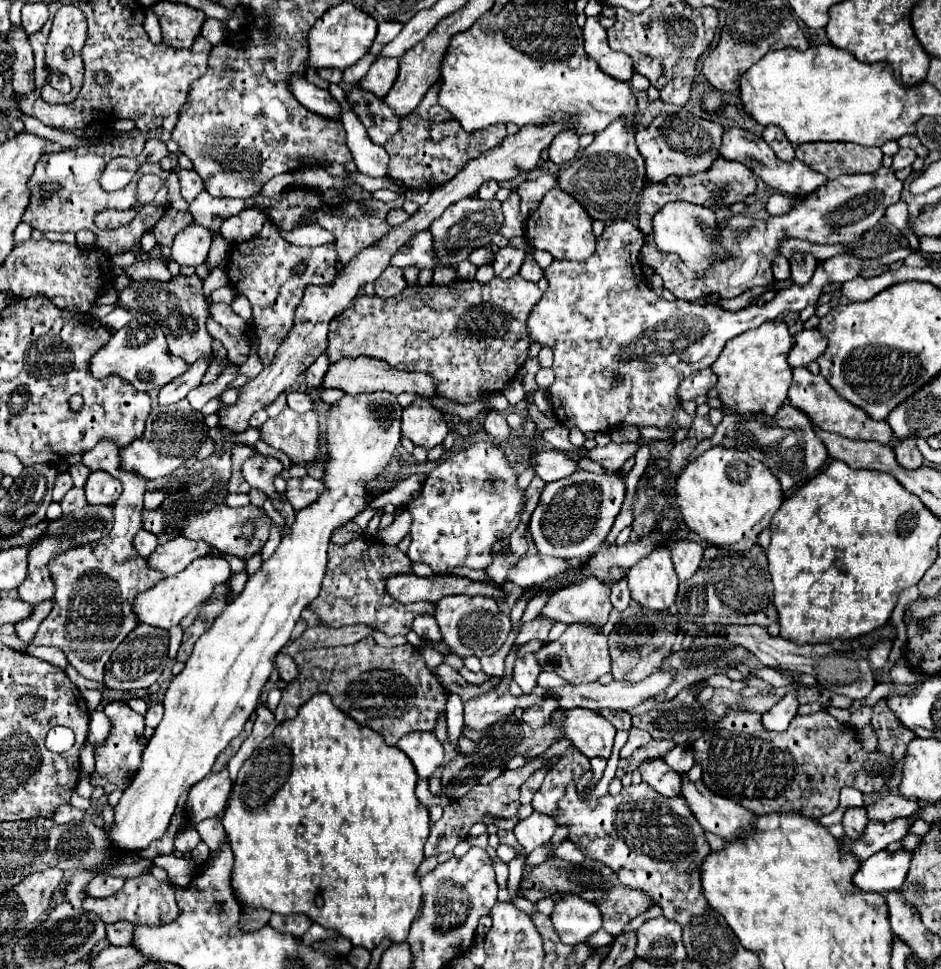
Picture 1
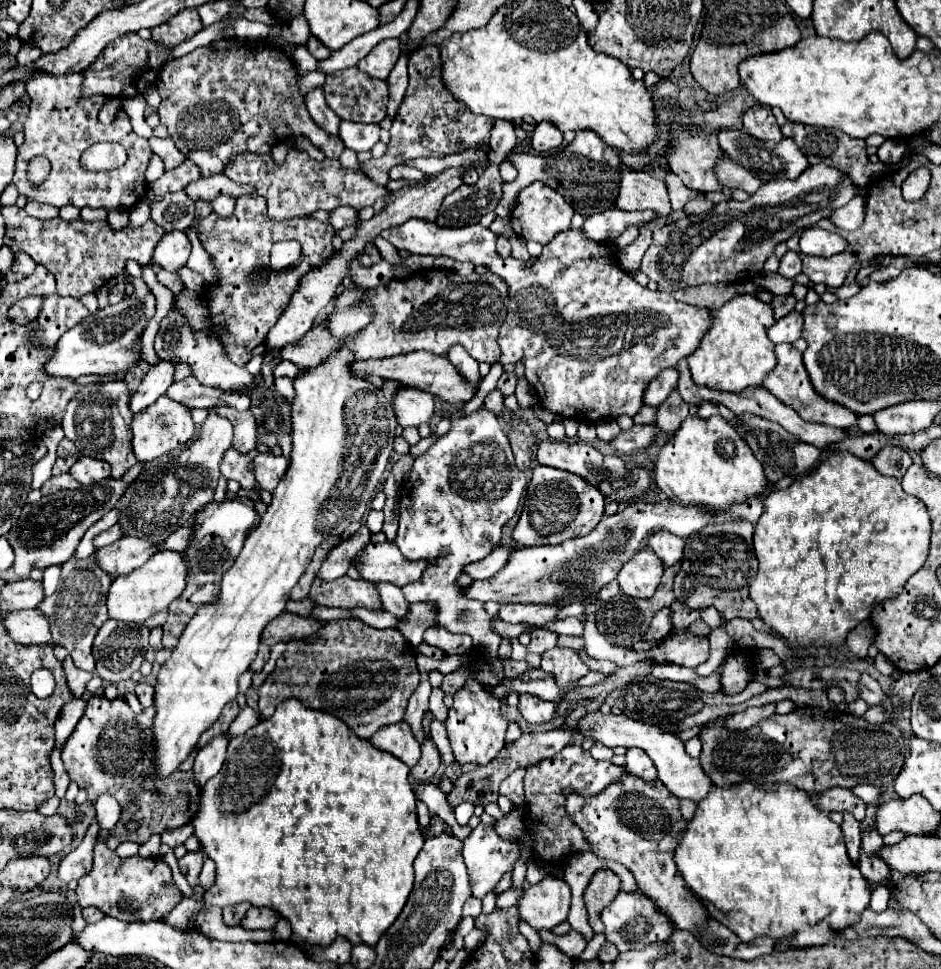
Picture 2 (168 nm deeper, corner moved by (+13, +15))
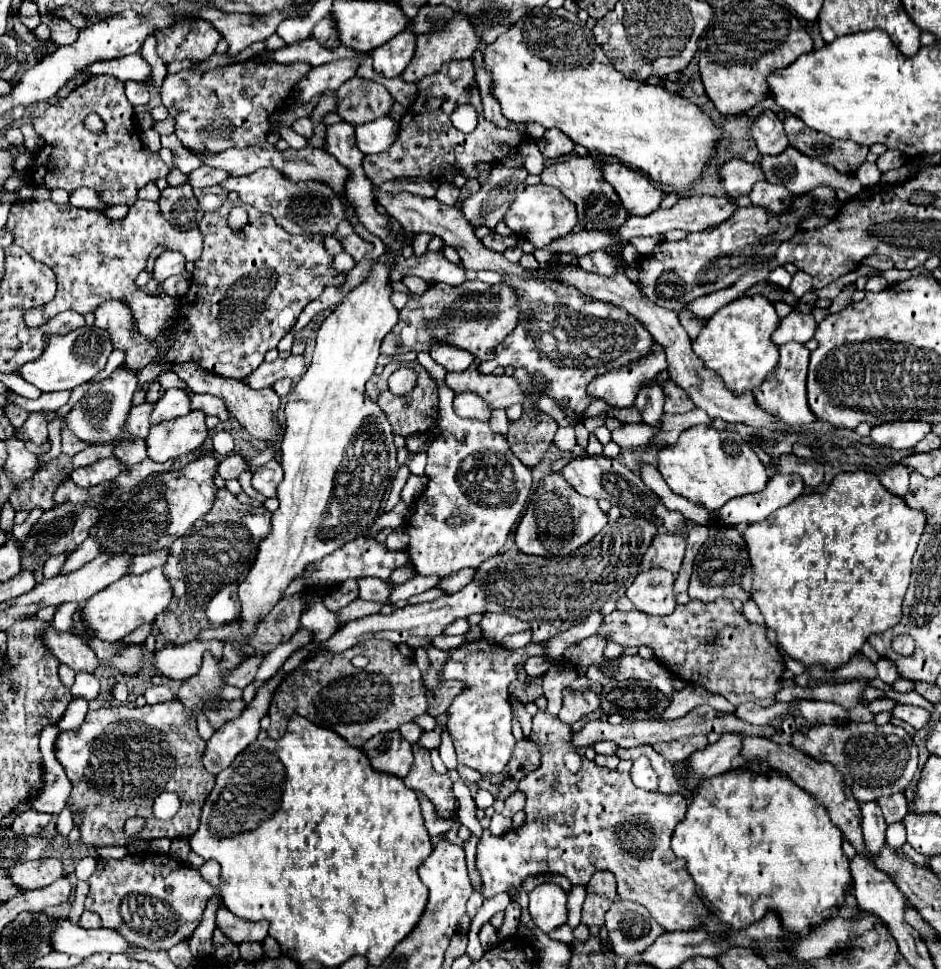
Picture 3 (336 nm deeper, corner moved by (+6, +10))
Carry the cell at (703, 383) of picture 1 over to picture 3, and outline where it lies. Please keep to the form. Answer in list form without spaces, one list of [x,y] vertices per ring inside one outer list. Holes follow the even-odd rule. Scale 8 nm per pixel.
[[[654,383],[650,387],[644,387],[638,397],[636,397],[636,407],[640,409],[640,415],[642,415],[642,421],[646,425],[658,425],[658,421],[662,419],[662,405],[666,401],[666,395],[664,395],[664,389],[662,389],[662,383]]]

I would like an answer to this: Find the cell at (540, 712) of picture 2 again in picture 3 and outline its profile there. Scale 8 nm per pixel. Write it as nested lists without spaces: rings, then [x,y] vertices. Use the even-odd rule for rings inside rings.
[[[538,711],[534,715],[530,739],[538,739],[540,743],[542,765],[538,771],[528,773],[518,785],[518,789],[526,793],[526,823],[522,829],[500,837],[494,837],[488,829],[484,829],[476,853],[476,869],[482,879],[482,897],[490,899],[498,893],[510,893],[512,889],[518,889],[526,877],[542,873],[558,873],[568,877],[574,885],[586,885],[596,871],[606,869],[616,875],[618,895],[644,905],[666,931],[696,929],[698,921],[702,921],[708,911],[696,895],[694,879],[688,875],[684,861],[678,859],[670,847],[674,827],[686,815],[688,801],[684,803],[684,797],[680,795],[664,795],[658,791],[652,793],[634,787],[630,773],[600,767],[580,755],[570,745],[570,735],[570,725],[560,721],[550,711]]]

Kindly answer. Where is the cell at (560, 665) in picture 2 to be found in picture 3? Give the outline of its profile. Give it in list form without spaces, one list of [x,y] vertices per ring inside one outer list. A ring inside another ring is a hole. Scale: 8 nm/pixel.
[[[564,687],[562,695],[564,695],[564,703],[562,703],[562,709],[560,709],[558,717],[562,721],[566,721],[568,725],[572,725],[574,721],[578,721],[580,717],[584,717],[586,713],[594,711],[600,705],[598,693],[594,693],[590,689],[576,691],[576,689]]]

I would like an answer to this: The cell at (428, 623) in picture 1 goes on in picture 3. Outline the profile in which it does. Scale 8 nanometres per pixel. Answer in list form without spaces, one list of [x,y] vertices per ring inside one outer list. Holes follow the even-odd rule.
[[[364,577],[364,579],[358,579],[358,585],[360,585],[360,593],[358,593],[360,599],[372,601],[372,603],[382,603],[382,605],[392,605],[392,601],[390,601],[392,589],[390,589],[390,585],[386,585],[386,581],[374,579],[374,577]]]

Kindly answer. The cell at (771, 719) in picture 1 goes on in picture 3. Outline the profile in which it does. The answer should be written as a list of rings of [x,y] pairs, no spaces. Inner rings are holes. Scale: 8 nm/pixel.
[[[726,733],[718,739],[718,743],[708,745],[702,751],[694,751],[690,761],[690,779],[686,787],[694,787],[698,783],[698,779],[702,777],[714,777],[714,775],[722,775],[728,773],[730,769],[734,769],[740,751],[742,751],[742,741],[744,741],[744,733]]]

